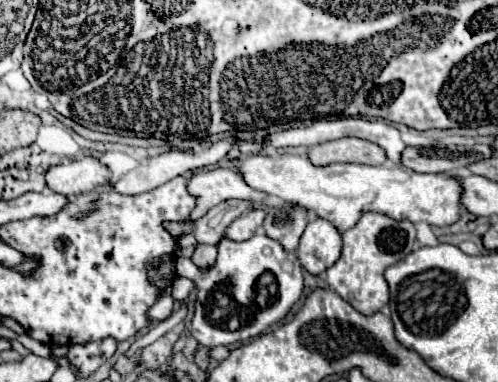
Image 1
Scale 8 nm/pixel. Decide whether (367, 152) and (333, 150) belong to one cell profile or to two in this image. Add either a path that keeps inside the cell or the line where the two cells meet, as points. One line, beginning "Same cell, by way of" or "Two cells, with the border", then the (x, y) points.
Same cell, by way of (350, 146)

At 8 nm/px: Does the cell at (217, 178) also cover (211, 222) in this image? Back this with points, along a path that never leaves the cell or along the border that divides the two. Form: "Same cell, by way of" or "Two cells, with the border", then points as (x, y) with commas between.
Two cells, with the border (190, 217), (192, 221), (197, 221), (212, 207), (230, 199), (249, 201), (253, 208)

